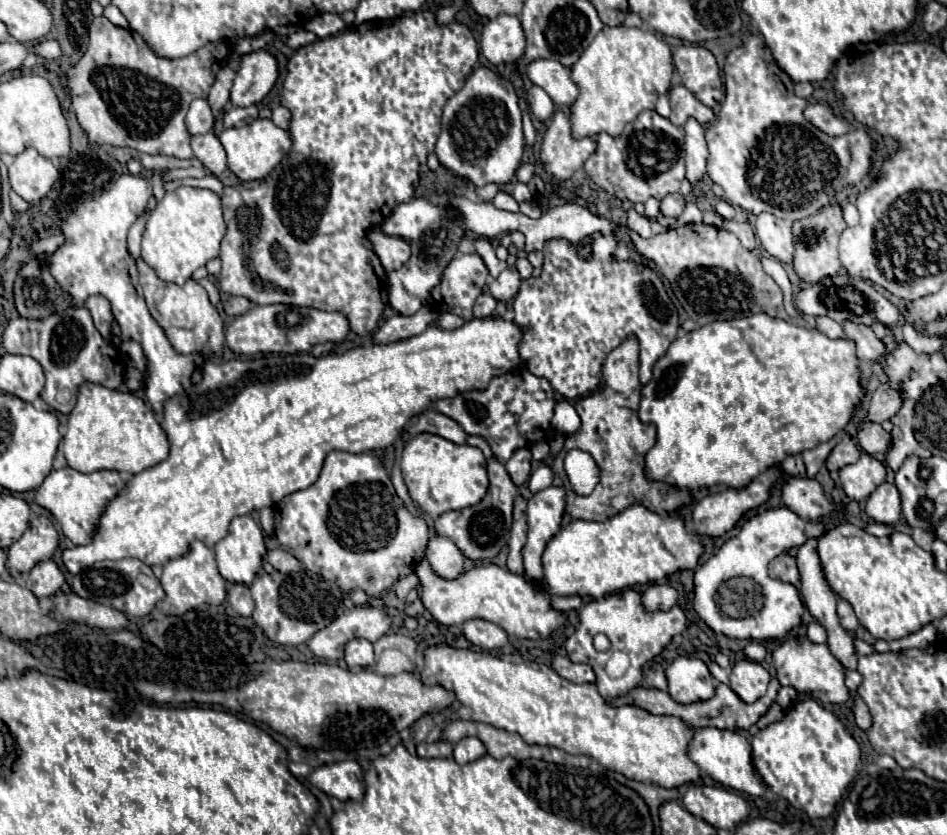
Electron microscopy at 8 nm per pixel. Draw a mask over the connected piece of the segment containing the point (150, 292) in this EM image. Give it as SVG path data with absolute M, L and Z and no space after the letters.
M143 258L137 260L137 268L139 268L139 284L143 286L147 308L151 312L151 316L159 322L159 326L165 330L173 348L183 354L201 352L203 356L207 356L207 352L213 352L217 358L221 358L221 348L225 344L223 320L221 320L217 308L209 302L205 288L199 282L195 282L193 278L189 278L183 286L159 280L155 270L151 266L147 266L143 262Z

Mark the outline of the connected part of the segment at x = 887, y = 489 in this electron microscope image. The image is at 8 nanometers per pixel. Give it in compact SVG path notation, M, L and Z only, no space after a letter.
M883 482L877 486L877 490L867 498L865 504L867 516L871 516L875 522L881 524L895 524L901 518L901 502L899 502L899 490L895 484Z

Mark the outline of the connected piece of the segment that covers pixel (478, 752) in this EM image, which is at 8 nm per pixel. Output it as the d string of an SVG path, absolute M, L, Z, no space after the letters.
M463 738L455 744L455 752L453 752L453 758L457 764L469 764L477 758L481 758L485 754L485 746L479 738Z

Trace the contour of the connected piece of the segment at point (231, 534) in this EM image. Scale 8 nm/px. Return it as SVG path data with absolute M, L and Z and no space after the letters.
M235 516L227 536L217 542L215 558L219 574L229 582L251 584L265 556L265 536L261 526L251 516Z

